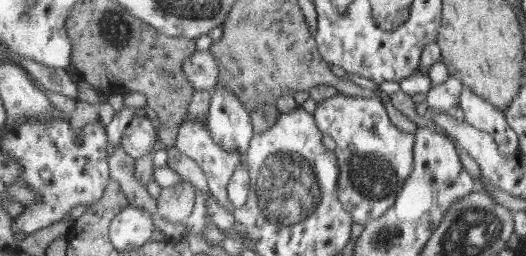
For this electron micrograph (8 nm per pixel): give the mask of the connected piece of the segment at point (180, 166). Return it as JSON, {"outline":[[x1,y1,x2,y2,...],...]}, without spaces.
{"outline":[[176,146,168,147,168,165,169,168,175,170,184,181,193,182,193,184,200,190,201,202,205,202,205,198,211,196,211,189,209,182,202,167,186,156]]}

